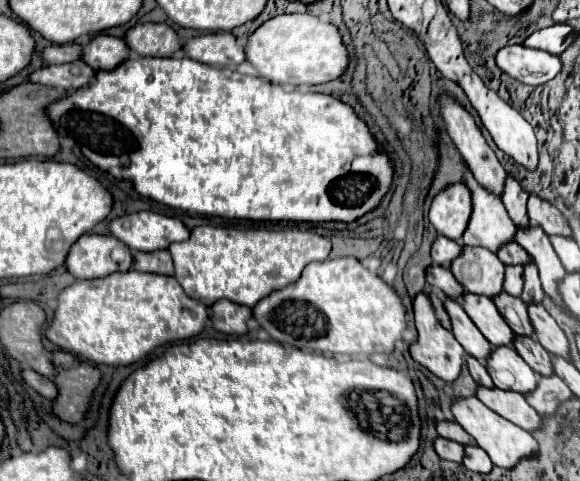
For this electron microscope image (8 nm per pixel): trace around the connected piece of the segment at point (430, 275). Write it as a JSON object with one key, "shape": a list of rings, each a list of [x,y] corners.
{"shape":[[[430,265],[426,269],[426,283],[430,287],[440,289],[442,293],[446,293],[452,299],[458,299],[464,293],[464,289],[460,287],[460,283],[456,283],[456,279],[452,277],[452,273],[448,269],[440,267],[440,265]]]}

